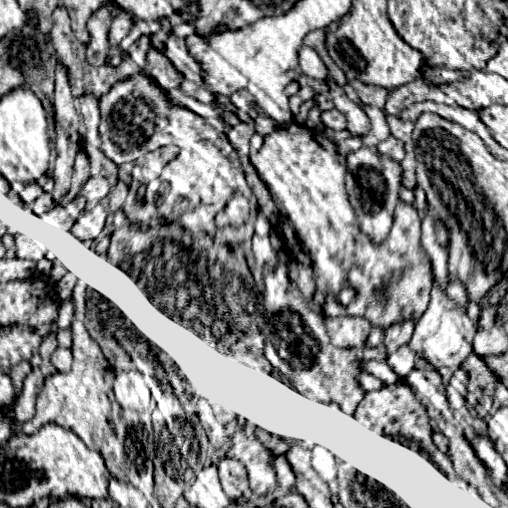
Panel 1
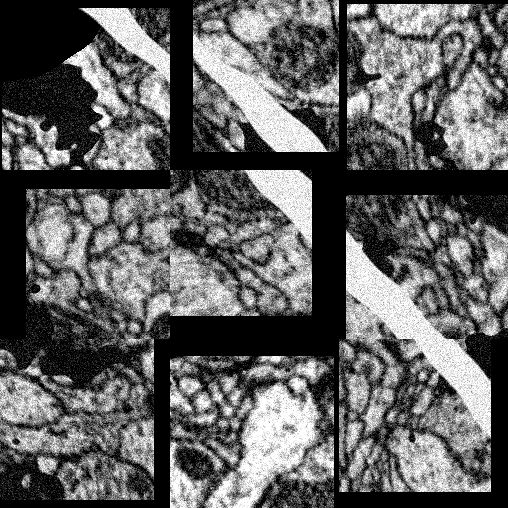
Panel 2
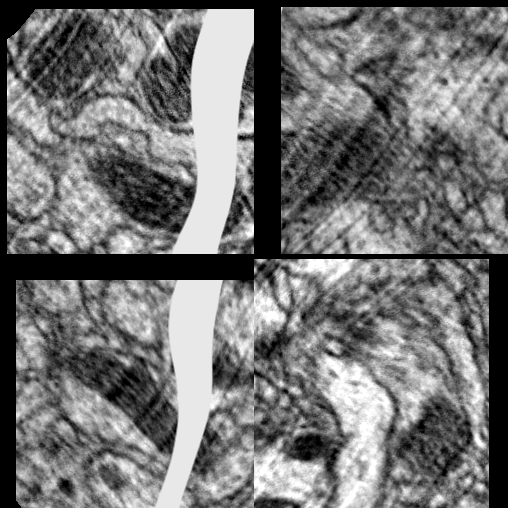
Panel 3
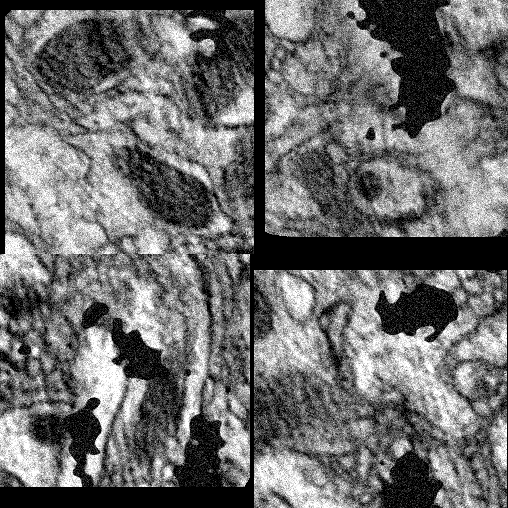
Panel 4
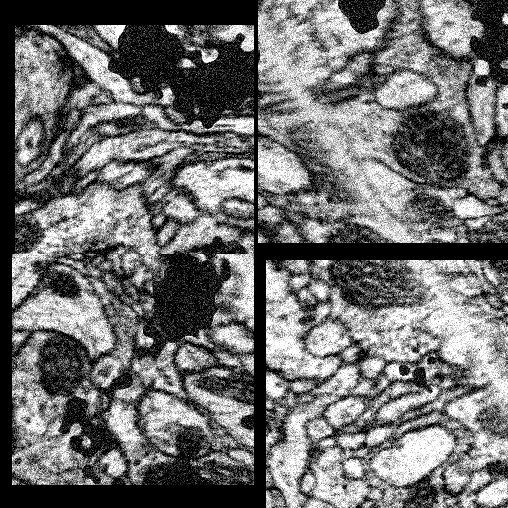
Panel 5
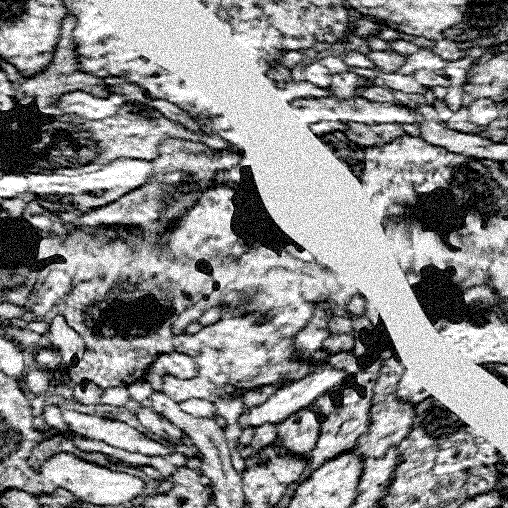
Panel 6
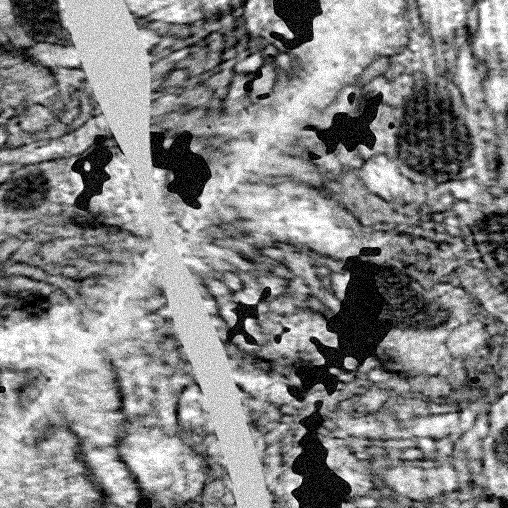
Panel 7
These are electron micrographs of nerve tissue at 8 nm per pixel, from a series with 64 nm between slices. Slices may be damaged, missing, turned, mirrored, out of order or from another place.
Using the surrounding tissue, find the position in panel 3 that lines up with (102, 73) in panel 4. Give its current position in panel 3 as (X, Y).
(85, 73)

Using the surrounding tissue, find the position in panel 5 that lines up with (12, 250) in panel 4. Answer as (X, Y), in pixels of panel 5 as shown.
(439, 444)

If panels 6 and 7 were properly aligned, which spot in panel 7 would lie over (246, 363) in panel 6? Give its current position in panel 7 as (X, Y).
(286, 344)

